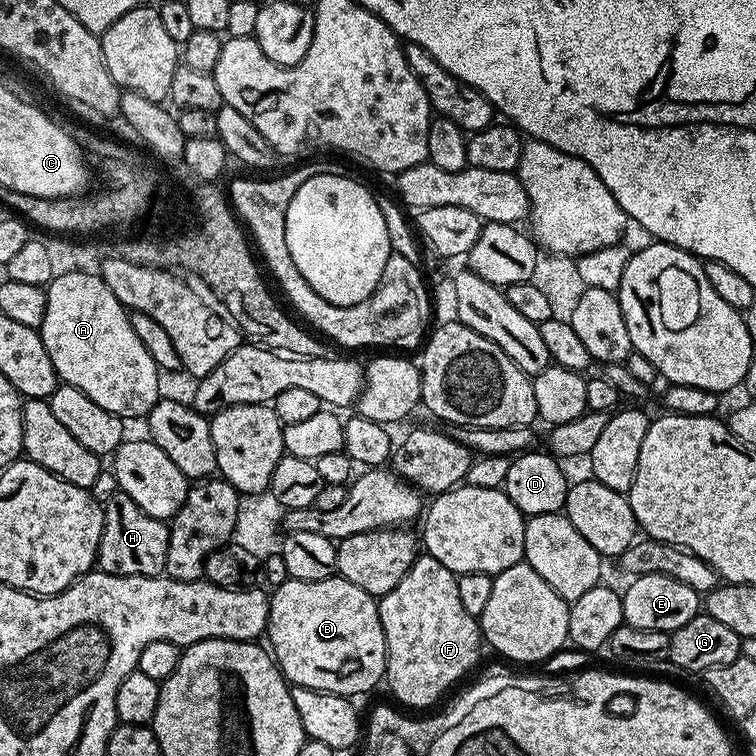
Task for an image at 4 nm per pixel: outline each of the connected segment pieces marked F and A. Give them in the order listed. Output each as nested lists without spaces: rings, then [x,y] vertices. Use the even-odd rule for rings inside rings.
[[[421,554],[410,566],[406,578],[390,594],[379,597],[380,621],[388,651],[386,684],[405,704],[400,703],[405,709],[431,709],[431,704],[480,660],[480,625],[477,617],[466,614],[462,607],[456,577],[457,573],[442,566],[438,558]]]
[[[74,272],[53,277],[46,291],[46,318],[38,331],[57,377],[81,388],[102,410],[110,410],[121,418],[147,417],[162,399],[162,372],[146,346],[136,343],[129,313],[114,298],[110,286],[100,276]],[[135,368],[136,376],[124,373]]]

